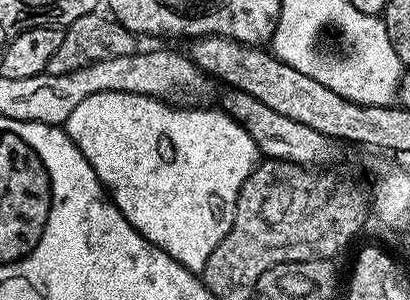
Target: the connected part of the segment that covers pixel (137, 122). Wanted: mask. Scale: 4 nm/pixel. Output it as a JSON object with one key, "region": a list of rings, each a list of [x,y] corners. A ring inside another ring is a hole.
{"region":[[[99,92],[95,96],[87,96],[87,100],[79,100],[79,104],[75,104],[75,108],[69,112],[69,119],[63,123],[63,129],[65,133],[69,135],[69,139],[79,148],[79,152],[83,152],[83,156],[87,156],[87,164],[91,164],[91,168],[95,168],[95,176],[99,176],[99,180],[106,188],[108,197],[117,205],[119,212],[123,212],[123,216],[126,220],[131,223],[145,239],[149,242],[154,242],[163,252],[167,252],[167,256],[171,256],[179,264],[183,264],[183,268],[199,272],[207,264],[207,256],[211,256],[211,252],[215,252],[219,240],[223,240],[223,236],[227,236],[227,232],[233,227],[235,208],[239,200],[241,186],[247,180],[247,176],[257,166],[259,151],[257,142],[246,132],[244,126],[224,109],[185,109],[189,108],[174,108],[164,101],[156,98],[148,98],[142,94]]]}

